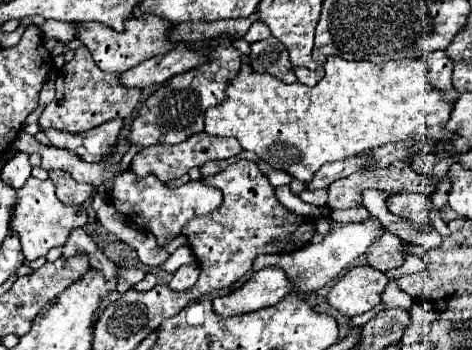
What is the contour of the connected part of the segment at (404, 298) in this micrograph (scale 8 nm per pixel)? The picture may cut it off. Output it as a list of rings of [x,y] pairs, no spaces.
[[[391,281],[391,283],[387,283],[387,287],[385,287],[383,303],[385,303],[385,307],[409,309],[409,307],[413,305],[413,299],[411,299],[405,291],[401,291],[401,287],[399,287],[395,281]]]

